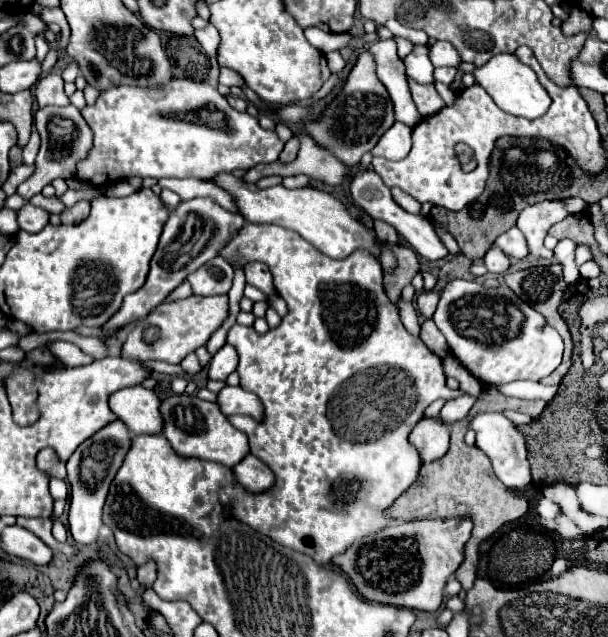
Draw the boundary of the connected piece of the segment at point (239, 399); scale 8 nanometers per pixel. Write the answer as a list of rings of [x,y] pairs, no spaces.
[[[225,386],[217,394],[217,404],[225,416],[231,414],[249,414],[249,416],[259,416],[261,414],[261,402],[255,394],[245,392],[239,386]]]

